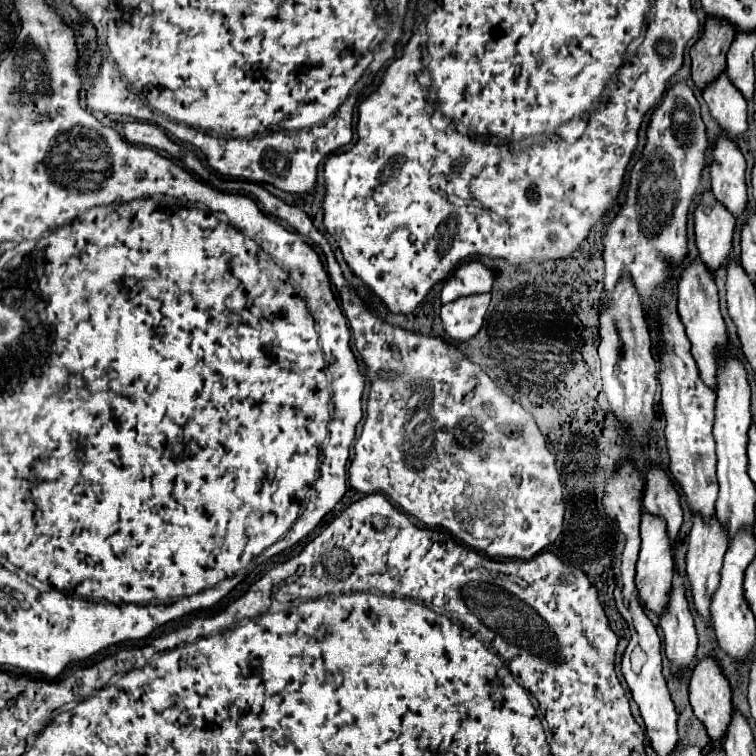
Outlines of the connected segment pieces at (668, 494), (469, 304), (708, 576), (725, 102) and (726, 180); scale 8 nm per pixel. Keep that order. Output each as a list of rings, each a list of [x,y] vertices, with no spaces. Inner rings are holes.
[[[648,470],[646,494],[642,504],[652,516],[666,520],[668,538],[670,544],[674,544],[682,526],[682,506],[680,492],[672,486],[668,474],[664,474],[662,470]]]
[[[474,294],[472,298],[460,298],[458,302],[444,304],[440,320],[448,338],[454,342],[468,342],[474,338],[482,328],[488,302],[490,294]]]
[[[694,518],[694,526],[692,532],[688,536],[688,552],[686,552],[686,576],[692,584],[692,600],[696,606],[696,612],[710,622],[712,614],[710,614],[710,604],[712,604],[712,594],[718,590],[720,586],[720,570],[722,570],[722,556],[728,548],[728,540],[724,534],[724,528],[720,526],[720,522],[716,518],[712,518],[708,522],[708,526],[704,526],[704,522],[700,522],[700,518]]]
[[[722,74],[714,86],[708,86],[704,92],[704,102],[710,108],[712,118],[718,122],[722,132],[730,138],[740,138],[748,130],[748,108],[742,94],[728,82],[728,76]]]
[[[726,136],[718,138],[712,154],[712,194],[730,214],[740,216],[748,206],[746,160],[738,146],[730,142]]]

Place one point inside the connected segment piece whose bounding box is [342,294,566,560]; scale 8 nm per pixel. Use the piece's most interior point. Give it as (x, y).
(479, 467)

